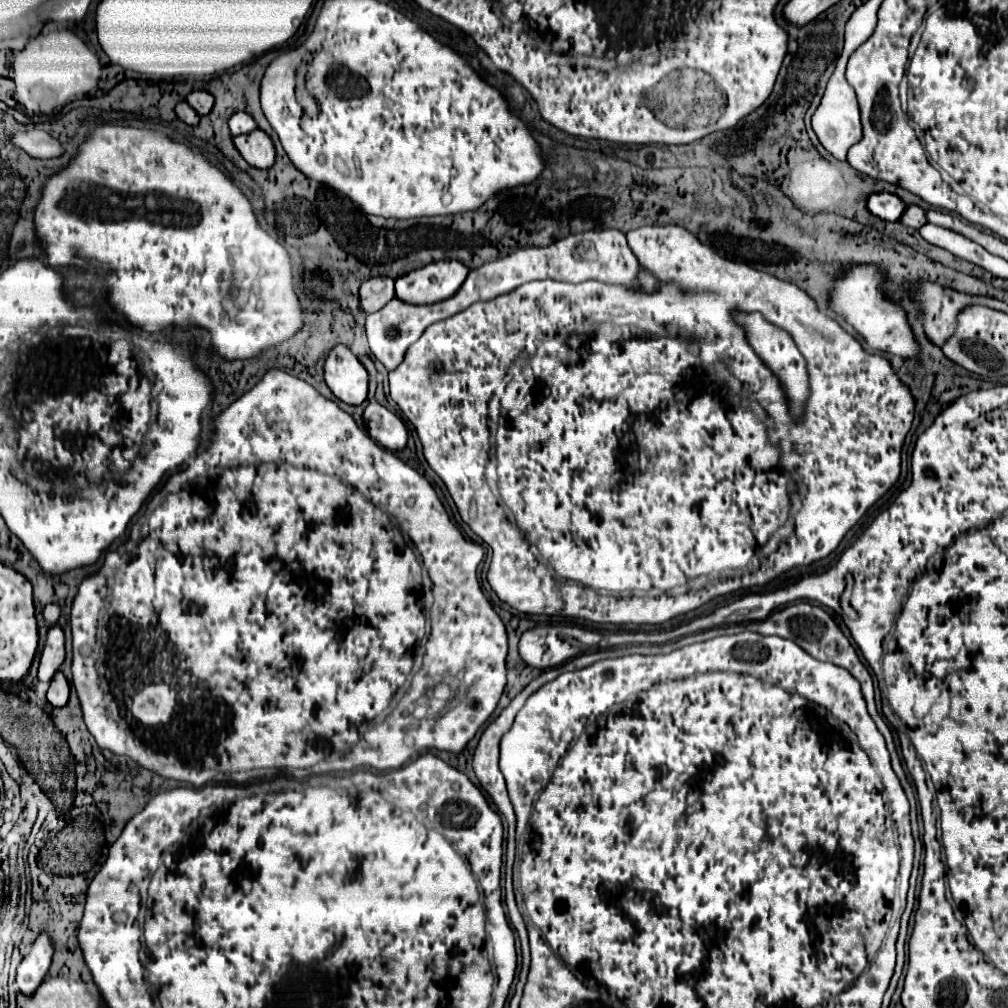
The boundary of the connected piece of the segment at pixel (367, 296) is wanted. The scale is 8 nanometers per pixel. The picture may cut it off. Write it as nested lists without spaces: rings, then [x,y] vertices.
[[[372,277],[366,279],[360,287],[360,303],[366,313],[382,309],[394,297],[394,279],[392,277]]]

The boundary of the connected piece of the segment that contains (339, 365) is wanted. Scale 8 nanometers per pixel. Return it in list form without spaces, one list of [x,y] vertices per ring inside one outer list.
[[[336,345],[330,351],[324,363],[324,379],[330,391],[348,405],[360,405],[366,399],[368,371],[346,345]]]

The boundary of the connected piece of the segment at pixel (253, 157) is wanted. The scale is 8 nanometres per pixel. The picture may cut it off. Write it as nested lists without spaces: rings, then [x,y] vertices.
[[[254,129],[248,135],[238,135],[234,137],[234,145],[242,153],[242,157],[252,165],[260,169],[268,169],[274,165],[276,159],[276,149],[270,139],[270,135],[262,129]]]

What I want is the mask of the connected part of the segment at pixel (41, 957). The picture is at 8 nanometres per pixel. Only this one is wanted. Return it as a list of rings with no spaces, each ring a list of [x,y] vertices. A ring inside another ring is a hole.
[[[40,935],[36,943],[32,945],[32,951],[22,959],[22,963],[18,965],[18,975],[16,975],[16,985],[22,995],[30,997],[40,987],[50,967],[52,951],[54,949],[52,949],[50,939],[46,935]]]

